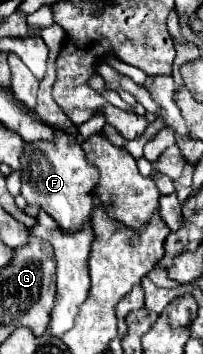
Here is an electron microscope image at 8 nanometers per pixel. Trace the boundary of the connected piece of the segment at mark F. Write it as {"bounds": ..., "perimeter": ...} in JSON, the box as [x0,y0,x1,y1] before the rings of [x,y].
{"bounds":[21,131,99,233],"perimeter":[[[55,131],[55,143],[27,143],[21,163],[21,195],[29,205],[37,205],[47,211],[65,233],[77,233],[87,221],[91,221],[91,213],[95,207],[91,189],[93,185],[97,185],[99,173],[93,165],[87,163],[83,149],[73,137],[65,135],[63,131]]]}

